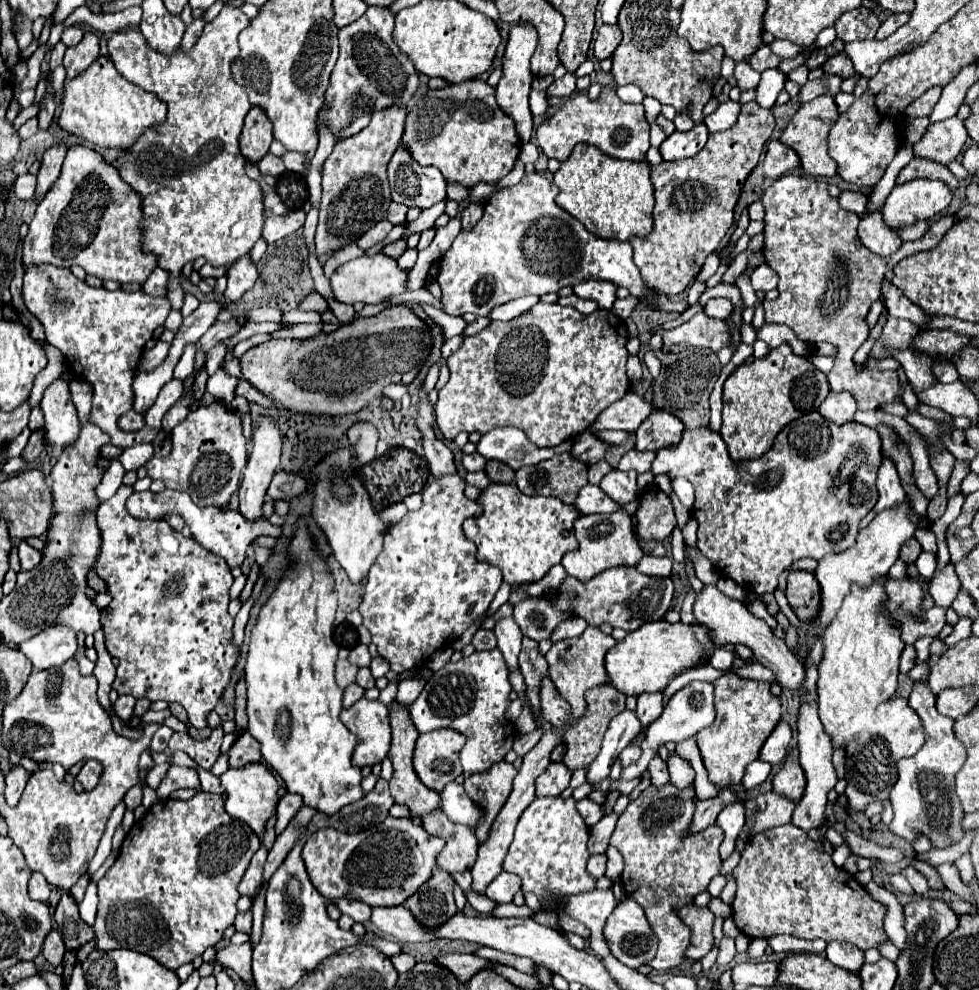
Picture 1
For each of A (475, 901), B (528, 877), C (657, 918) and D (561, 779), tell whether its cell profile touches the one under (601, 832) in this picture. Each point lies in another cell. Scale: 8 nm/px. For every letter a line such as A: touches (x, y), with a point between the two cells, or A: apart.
A: apart
B: touches (587, 841)
C: touches (613, 830)
D: apart

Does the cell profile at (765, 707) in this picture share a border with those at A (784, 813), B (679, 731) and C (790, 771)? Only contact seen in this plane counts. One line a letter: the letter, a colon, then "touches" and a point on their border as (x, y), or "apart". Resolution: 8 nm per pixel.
A: apart
B: touches (714, 710)
C: apart

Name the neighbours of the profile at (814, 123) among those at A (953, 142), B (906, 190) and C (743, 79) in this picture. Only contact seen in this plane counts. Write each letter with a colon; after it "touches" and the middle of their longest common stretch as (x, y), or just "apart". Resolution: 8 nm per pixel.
A: apart
B: apart
C: apart

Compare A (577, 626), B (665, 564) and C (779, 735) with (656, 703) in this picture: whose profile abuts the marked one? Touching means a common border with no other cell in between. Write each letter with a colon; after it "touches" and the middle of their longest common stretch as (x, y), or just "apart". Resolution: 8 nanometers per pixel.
A: apart
B: apart
C: apart

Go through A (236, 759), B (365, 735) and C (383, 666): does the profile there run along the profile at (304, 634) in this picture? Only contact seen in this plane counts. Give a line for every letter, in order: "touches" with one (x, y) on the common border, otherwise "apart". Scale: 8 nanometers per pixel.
A: touches (258, 743)
B: touches (353, 735)
C: apart

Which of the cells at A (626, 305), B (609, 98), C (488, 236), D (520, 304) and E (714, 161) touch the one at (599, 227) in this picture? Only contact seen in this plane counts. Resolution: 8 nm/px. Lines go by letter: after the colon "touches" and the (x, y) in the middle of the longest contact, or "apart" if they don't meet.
A: apart
B: touches (602, 152)
C: touches (579, 220)
D: apart
E: touches (652, 209)

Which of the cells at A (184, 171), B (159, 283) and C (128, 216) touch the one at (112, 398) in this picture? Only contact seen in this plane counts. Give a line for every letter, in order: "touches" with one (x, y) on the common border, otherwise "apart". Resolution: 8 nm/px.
A: touches (169, 302)
B: touches (153, 295)
C: touches (47, 263)

